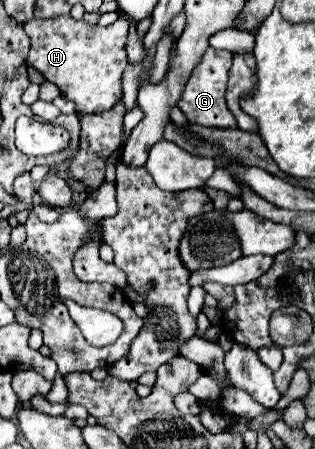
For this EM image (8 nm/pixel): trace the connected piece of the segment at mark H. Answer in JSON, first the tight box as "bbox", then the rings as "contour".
{"bbox":[23,16,127,114],"contour":[[[55,16],[47,20],[33,18],[23,28],[31,38],[27,64],[39,70],[45,80],[53,82],[65,98],[73,100],[79,114],[101,114],[121,100],[121,74],[127,66],[127,20],[119,18],[115,24],[103,28],[89,26],[71,16]]]}

